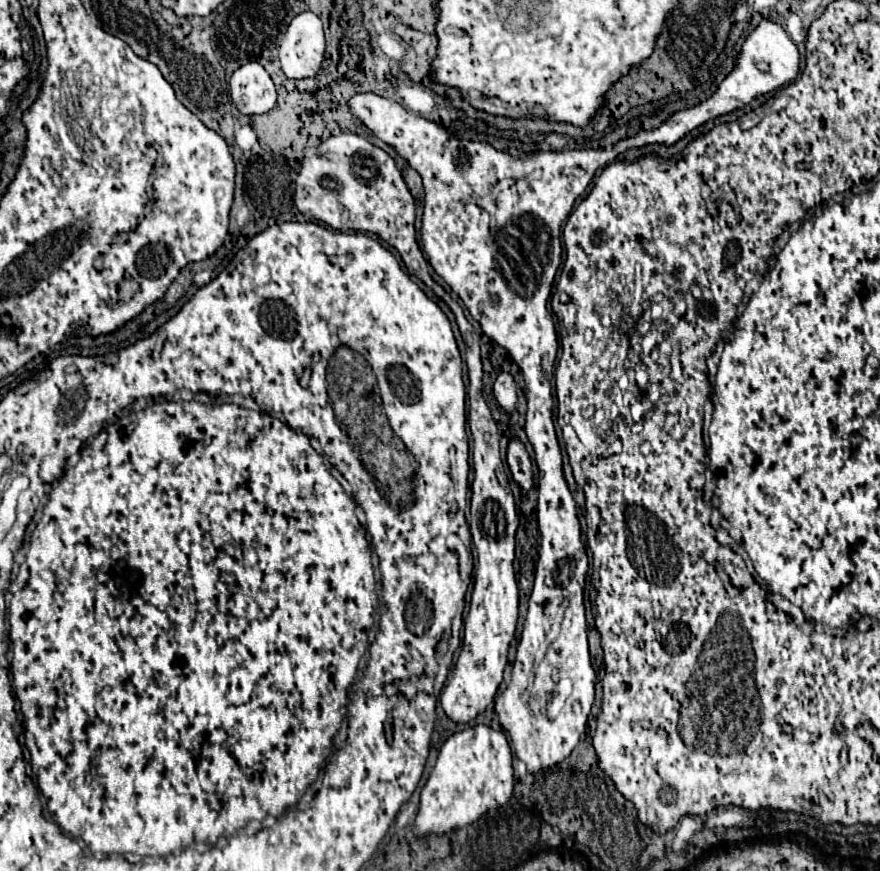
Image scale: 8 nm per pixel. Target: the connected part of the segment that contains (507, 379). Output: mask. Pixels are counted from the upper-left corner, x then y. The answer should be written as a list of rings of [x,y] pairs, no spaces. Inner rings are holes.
[[[501,372],[493,384],[493,394],[499,402],[499,406],[511,414],[515,412],[515,406],[517,406],[517,386],[515,386],[515,380],[509,372]]]

